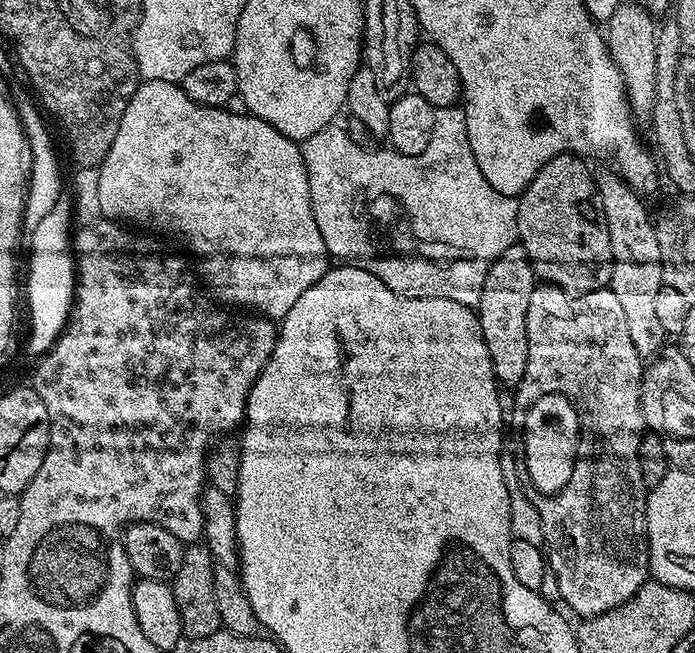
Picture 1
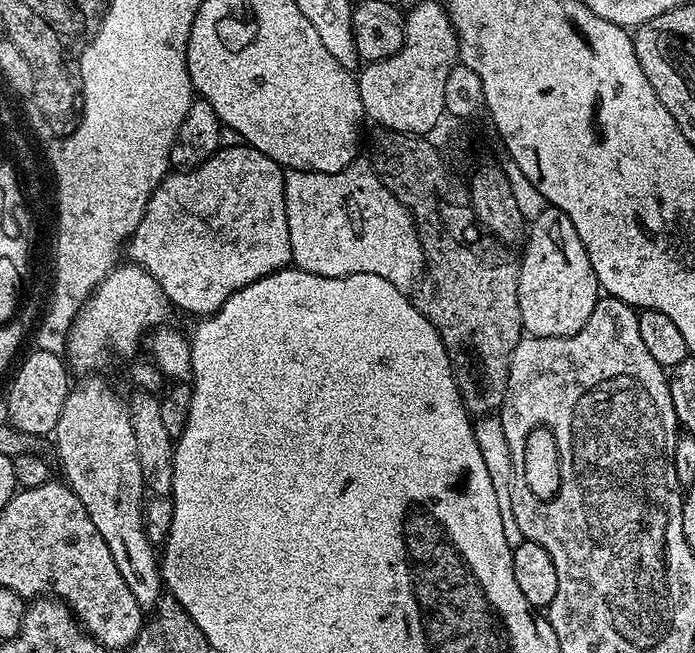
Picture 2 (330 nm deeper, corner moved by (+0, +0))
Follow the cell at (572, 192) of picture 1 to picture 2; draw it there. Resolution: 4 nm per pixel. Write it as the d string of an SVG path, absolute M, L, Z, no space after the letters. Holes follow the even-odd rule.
M545 206L542 214L531 217L524 246L518 278L518 310L523 331L542 338L578 334L590 314L594 314L602 289L590 266L586 246L578 238L578 230L574 230L574 222L562 210Z

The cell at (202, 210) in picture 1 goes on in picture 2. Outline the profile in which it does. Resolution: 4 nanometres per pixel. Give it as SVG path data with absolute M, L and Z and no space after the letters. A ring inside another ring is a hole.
M246 143L230 146L229 148L219 148L210 159L199 164L197 168L169 171L168 175L160 181L160 184L154 190L154 194L142 214L142 222L138 222L134 234L128 237L126 241L127 259L131 263L137 264L140 268L144 268L152 275L154 282L158 282L158 286L162 286L169 305L176 307L177 304L182 311L189 312L190 315L196 316L195 318L212 315L212 313L219 310L222 302L226 302L226 298L230 298L230 294L242 290L242 286L250 286L250 282L258 282L258 278L266 278L270 274L274 274L292 264L290 226L286 222L284 174L285 169L281 168L278 162L274 162L274 158L262 154L259 150Z

